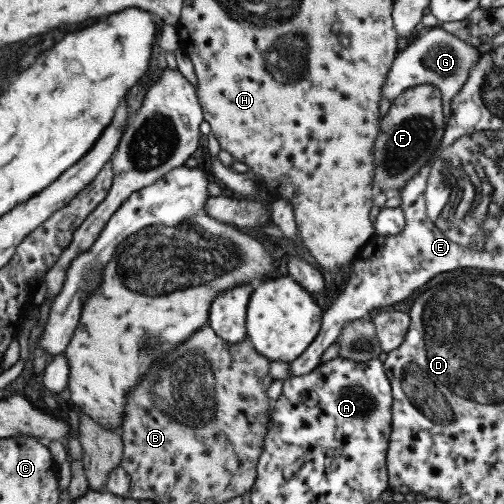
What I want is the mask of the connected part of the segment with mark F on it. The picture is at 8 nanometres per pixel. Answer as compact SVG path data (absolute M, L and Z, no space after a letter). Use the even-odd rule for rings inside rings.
M416 84L406 88L390 102L387 112L380 118L380 130L372 146L374 191L395 193L417 171L428 170L444 131L440 92L432 84Z

